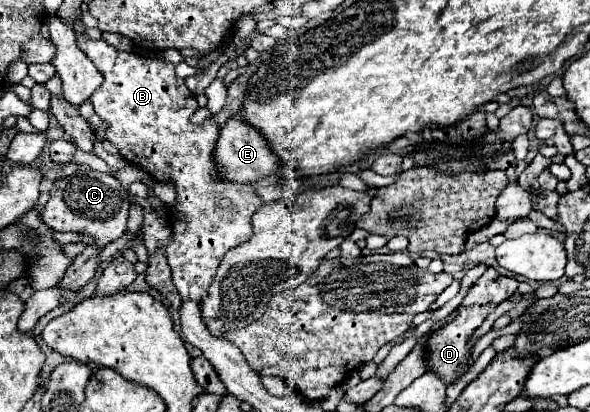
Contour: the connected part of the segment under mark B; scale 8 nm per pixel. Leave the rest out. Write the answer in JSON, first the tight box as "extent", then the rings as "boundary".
{"extent":[74,17,264,303],"boundary":[[[82,17],[74,21],[74,33],[78,47],[104,75],[102,87],[90,101],[100,119],[110,123],[106,139],[116,145],[128,163],[142,167],[156,181],[172,183],[178,191],[178,203],[172,207],[170,219],[174,237],[166,249],[166,259],[182,301],[192,299],[200,303],[208,295],[208,285],[226,251],[250,239],[252,213],[264,201],[250,185],[222,183],[218,179],[212,151],[220,129],[214,119],[206,119],[200,125],[190,121],[198,103],[184,79],[176,77],[170,61],[146,59],[118,51],[104,39],[90,39]]]}

